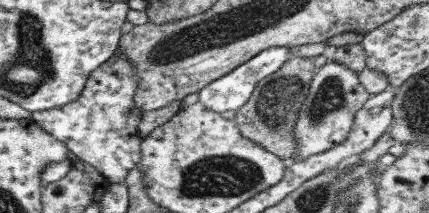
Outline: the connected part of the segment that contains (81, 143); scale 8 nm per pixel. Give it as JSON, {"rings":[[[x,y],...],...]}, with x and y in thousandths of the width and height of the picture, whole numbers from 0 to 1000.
{"rings":[[[275,225],[212,338],[186,451],[168,484],[79,526],[72,554],[105,620],[149,667],[182,746],[219,779],[256,864],[282,864],[329,751],[331,643],[322,592],[331,516],[312,484],[324,390],[326,366],[312,300]]]}

